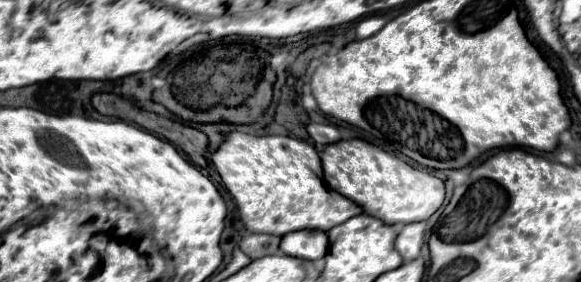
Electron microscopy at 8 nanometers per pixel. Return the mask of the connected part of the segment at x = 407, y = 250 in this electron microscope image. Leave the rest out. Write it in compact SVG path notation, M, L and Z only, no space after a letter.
M427 221L405 225L395 241L397 251L403 255L405 261L417 259L425 245L427 245Z

